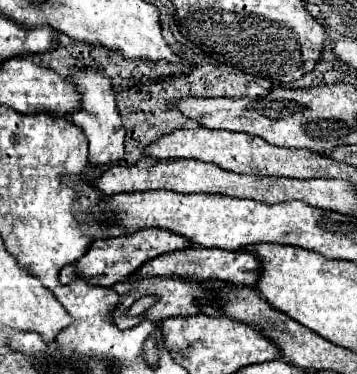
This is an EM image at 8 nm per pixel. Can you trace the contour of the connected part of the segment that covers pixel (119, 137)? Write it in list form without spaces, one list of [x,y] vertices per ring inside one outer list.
[[[82,70],[82,72],[74,72],[74,84],[78,86],[78,92],[82,94],[82,108],[76,110],[70,118],[86,134],[90,144],[90,156],[96,158],[92,162],[104,164],[104,160],[122,160],[126,130],[116,110],[116,96],[114,96],[110,78],[98,70]]]

